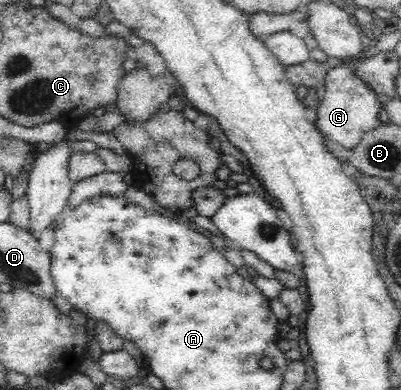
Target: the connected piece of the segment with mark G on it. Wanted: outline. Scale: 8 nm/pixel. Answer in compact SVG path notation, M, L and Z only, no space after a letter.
M349 62L346 66L348 72L337 69L327 75L324 80L327 88L325 100L320 103L317 119L313 122L325 140L333 141L348 151L352 151L359 145L365 133L381 124L378 115L382 108L378 95L361 79L358 79L358 75L351 70L351 64L354 62Z

